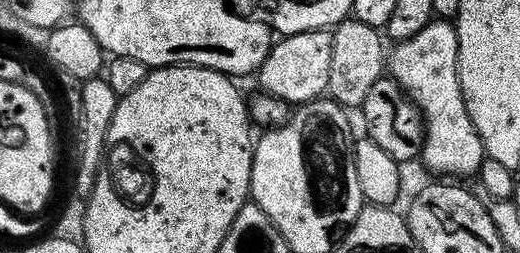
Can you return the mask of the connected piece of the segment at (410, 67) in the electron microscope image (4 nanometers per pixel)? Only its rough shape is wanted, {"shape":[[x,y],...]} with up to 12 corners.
{"shape":[[433,20],[385,66],[423,115],[421,162],[478,175],[454,25]]}

